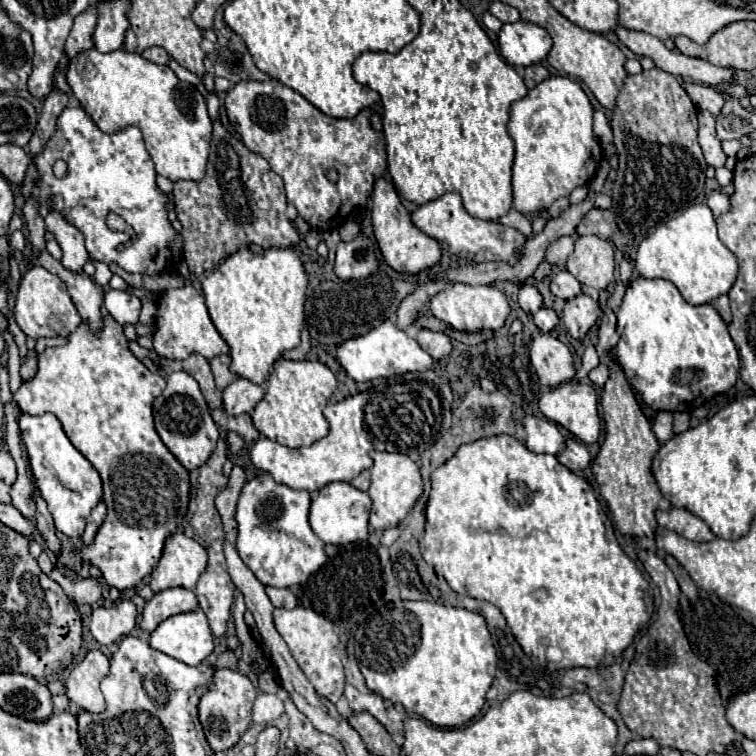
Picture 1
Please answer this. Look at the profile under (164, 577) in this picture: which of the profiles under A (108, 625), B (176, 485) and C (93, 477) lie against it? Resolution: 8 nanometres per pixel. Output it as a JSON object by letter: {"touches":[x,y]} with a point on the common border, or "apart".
{"A":"apart","B":{"touches":[163,548]},"C":"apart"}

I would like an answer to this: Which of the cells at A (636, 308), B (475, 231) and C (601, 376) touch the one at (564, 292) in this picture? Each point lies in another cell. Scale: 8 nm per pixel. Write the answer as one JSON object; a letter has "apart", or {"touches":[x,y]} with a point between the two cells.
{"A":"apart","B":"apart","C":"apart"}

